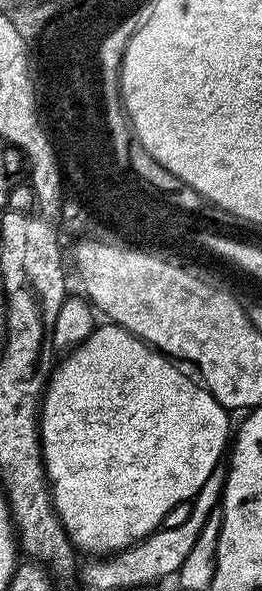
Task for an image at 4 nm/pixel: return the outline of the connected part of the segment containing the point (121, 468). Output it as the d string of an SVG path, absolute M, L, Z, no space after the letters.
M114 324L96 325L95 331L93 331L80 346L75 347L75 349L70 351L70 353L64 358L67 359L65 359L64 362L52 372L51 379L48 380L47 386L45 385L45 389L43 390L43 400L39 408L39 439L41 440L41 448L43 449L43 463L47 469L47 481L51 484L51 501L55 503L55 511L61 520L61 524L65 528L65 532L71 537L72 546L78 548L82 553L84 550L85 553L91 554L87 556L110 556L119 553L120 550L128 550L133 544L137 544L138 542L143 541L144 538L148 538L151 533L163 526L165 516L169 516L169 512L173 512L173 508L177 508L177 504L191 502L192 499L194 499L196 492L201 488L201 484L205 484L205 480L209 480L213 468L217 468L224 461L225 451L229 446L229 435L233 430L233 422L231 426L230 420L227 419L230 418L228 411L224 410L222 404L207 391L206 386L200 384L194 377L191 379L185 371L178 370L178 368L175 367L178 365L176 365L168 355L156 350L153 346L148 346L147 343L141 341L136 334L131 334L128 330L121 328L120 326Z

